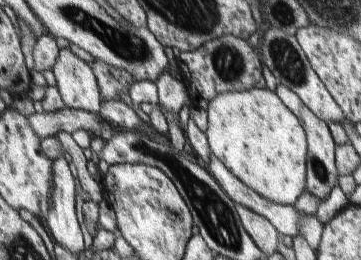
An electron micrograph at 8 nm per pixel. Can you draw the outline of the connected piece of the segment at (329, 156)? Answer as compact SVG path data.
M278 83L275 92L286 105L295 109L295 113L299 113L299 117L303 117L303 125L307 125L307 133L311 133L311 169L306 169L306 177L311 177L311 189L306 191L323 200L337 185L335 141L328 123L319 118L292 89Z

